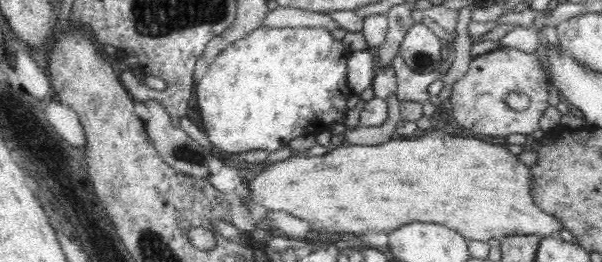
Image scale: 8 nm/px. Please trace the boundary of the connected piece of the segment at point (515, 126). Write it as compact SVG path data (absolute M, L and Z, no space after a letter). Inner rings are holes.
M502 47L482 56L474 56L468 72L460 79L452 86L450 114L460 126L472 129L474 134L493 137L530 134L538 128L538 122L549 106L550 79L540 65L538 53L530 54L512 47ZM511 91L524 92L530 97L530 104L525 110L518 112L506 105L504 100Z

